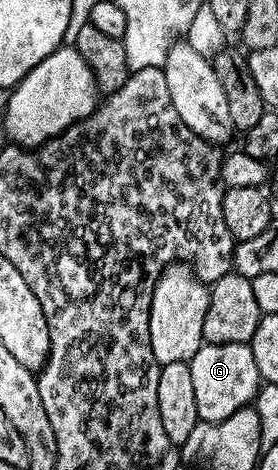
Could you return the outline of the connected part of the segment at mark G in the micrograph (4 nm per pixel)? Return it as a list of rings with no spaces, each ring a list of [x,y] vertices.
[[[249,343],[202,344],[189,360],[195,390],[195,411],[198,422],[231,419],[235,411],[252,406],[262,387],[259,367],[255,367],[253,346]]]

